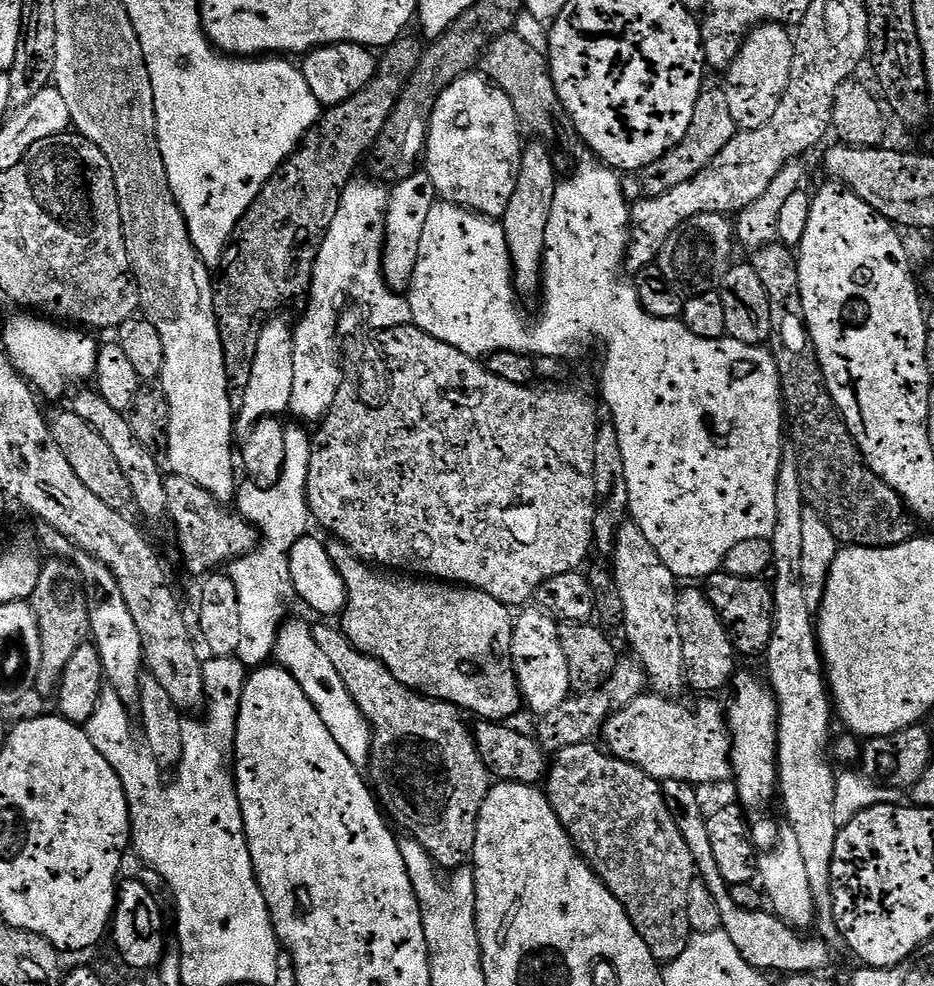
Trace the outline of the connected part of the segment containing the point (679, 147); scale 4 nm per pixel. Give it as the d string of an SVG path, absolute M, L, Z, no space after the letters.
M706 82L700 88L698 102L694 102L694 118L690 118L690 130L686 130L682 142L675 144L662 158L650 162L650 166L640 169L638 179L643 195L666 194L666 190L674 190L674 186L678 186L682 182L690 182L694 178L694 174L698 174L707 164L714 162L714 158L718 158L718 150L722 150L722 146L726 146L726 142L730 142L730 138L734 138L737 131L734 118L730 114L730 106L726 106L726 94L723 87L719 83Z

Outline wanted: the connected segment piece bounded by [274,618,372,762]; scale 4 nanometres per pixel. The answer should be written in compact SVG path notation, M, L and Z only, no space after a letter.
M285 619L280 625L274 653L275 663L286 669L294 678L294 682L302 688L306 698L310 698L310 702L318 710L318 718L326 722L326 730L330 730L334 742L342 746L342 754L352 757L353 761L363 761L372 752L371 729L362 712L350 698L346 684L342 682L342 678L338 678L338 670L334 670L330 658L326 658L326 654L322 654L318 647L318 642L314 642L313 625L304 620L292 619Z

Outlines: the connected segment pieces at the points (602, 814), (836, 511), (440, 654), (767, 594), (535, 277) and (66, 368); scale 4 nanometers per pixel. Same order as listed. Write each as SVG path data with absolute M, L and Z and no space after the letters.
M587 742L580 745L566 746L561 752L555 753L554 759L551 761L546 773L546 785L548 784L546 795L548 801L558 818L558 822L564 827L566 834L572 840L572 845L587 860L589 867L592 868L592 873L604 883L606 890L624 907L630 922L634 926L634 930L638 930L642 942L646 942L646 946L653 958L658 962L674 961L678 958L678 954L682 954L682 950L686 950L688 941L693 935L690 921L687 918L687 895L690 893L690 886L693 880L697 879L698 876L696 860L690 854L690 848L686 846L686 838L682 838L682 834L666 806L664 795L660 789L661 782L648 776L634 764L628 764L626 761L622 761L618 757L609 754L603 747L598 746L598 748L595 748L594 745L595 743Z
M779 242L767 244L765 248L759 248L758 251L751 253L750 263L754 270L758 270L758 278L766 290L766 298L770 298L770 326L772 327L770 351L778 366L780 394L784 398L786 432L790 437L791 451L795 452L798 458L798 478L802 482L805 505L819 514L822 522L830 526L830 534L834 534L837 542L844 546L889 548L913 539L917 535L917 521L904 505L904 499L893 488L886 486L886 482L882 482L882 478L878 478L874 470L868 468L860 447L854 442L846 422L840 417L840 411L836 409L834 398L830 398L820 363L812 350L808 327L804 325L800 265L793 249L785 248Z
M364 566L361 572L355 572L354 569L345 567L340 574L342 582L348 587L348 604L342 613L342 621L344 620L342 630L348 641L359 652L382 662L382 666L386 666L386 670L390 670L390 674L394 674L394 678L398 678L398 682L414 689L415 692L419 692L421 696L426 696L429 700L445 700L447 704L452 704L465 713L473 712L476 718L480 720L504 722L509 719L507 716L514 715L519 708L522 708L520 687L516 681L516 674L512 671L512 625L514 616L513 613L508 613L511 612L509 605L490 598L490 594L480 592L477 588L453 586L448 582L429 582L424 578L400 578L400 581L395 584L392 580L380 580L379 574L381 575L379 571L368 566Z
M726 571L711 572L703 581L702 591L714 606L726 634L741 657L767 653L772 637L772 589L763 579L734 578Z
M533 139L523 145L520 154L518 182L510 206L502 217L508 253L512 259L512 271L517 293L539 293L544 274L544 247L546 246L546 226L550 226L550 210L554 206L554 194L558 183L554 154L543 140Z
M36 314L20 315L24 316L14 317L5 326L2 348L12 365L41 397L49 396L56 400L67 390L68 384L76 384L79 380L91 381L95 377L98 347L98 340L92 337L95 335L72 326L61 326Z

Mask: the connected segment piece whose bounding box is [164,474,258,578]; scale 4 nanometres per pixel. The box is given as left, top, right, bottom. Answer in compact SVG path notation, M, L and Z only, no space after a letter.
M172 474L165 479L167 519L176 527L176 540L188 568L197 578L211 573L221 564L247 556L258 543L258 532L240 516L235 516L225 505L220 504L202 486L190 482L190 478Z

